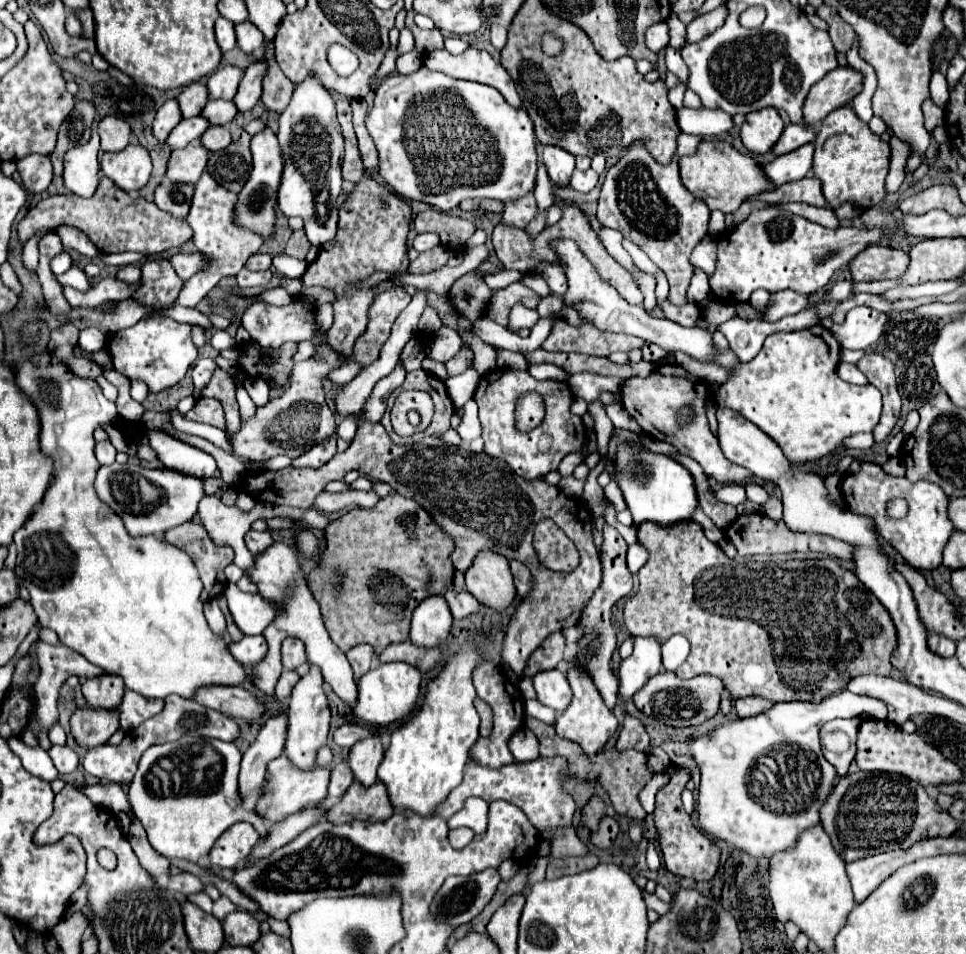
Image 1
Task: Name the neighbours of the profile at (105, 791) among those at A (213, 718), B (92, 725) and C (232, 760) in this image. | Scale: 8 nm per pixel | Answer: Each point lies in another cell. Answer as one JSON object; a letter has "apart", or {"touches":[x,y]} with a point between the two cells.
{"A":{"touches":[110,781]},"B":"apart","C":{"touches":[129,804]}}

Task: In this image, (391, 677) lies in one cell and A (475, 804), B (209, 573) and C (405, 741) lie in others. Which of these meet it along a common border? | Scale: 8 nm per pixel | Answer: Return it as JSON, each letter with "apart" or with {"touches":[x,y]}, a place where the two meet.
{"A":"apart","B":"apart","C":{"touches":[412,713]}}

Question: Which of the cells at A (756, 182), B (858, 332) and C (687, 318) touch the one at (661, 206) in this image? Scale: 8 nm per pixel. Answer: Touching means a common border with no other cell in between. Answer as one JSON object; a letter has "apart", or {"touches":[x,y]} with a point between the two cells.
{"A":{"touches":[688,188]},"B":"apart","C":{"touches":[675,304]}}

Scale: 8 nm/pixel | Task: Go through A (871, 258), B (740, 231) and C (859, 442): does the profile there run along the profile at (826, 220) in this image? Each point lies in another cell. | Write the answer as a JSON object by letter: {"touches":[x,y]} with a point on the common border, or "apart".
{"A":"apart","B":{"touches":[808,218]},"C":"apart"}

